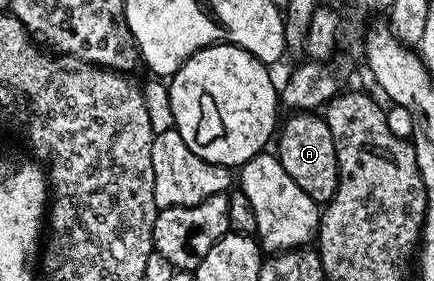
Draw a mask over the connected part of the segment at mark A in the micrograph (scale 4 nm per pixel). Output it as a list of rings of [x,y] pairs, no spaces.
[[[292,112],[287,117],[279,127],[274,153],[280,159],[282,168],[286,168],[286,176],[290,176],[290,180],[294,180],[294,184],[298,184],[298,188],[302,188],[306,196],[313,198],[317,204],[327,204],[340,183],[334,136],[330,136],[330,128],[319,113]]]

